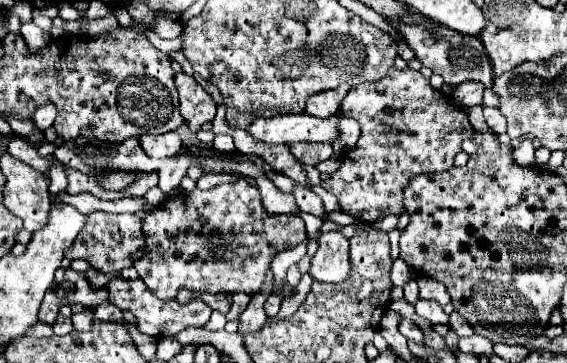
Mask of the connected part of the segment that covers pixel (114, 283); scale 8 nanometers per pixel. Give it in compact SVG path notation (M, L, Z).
M115 278L107 286L109 286L109 302L119 306L121 310L129 310L137 318L137 328L149 336L159 336L159 338L161 336L175 336L177 332L181 332L185 328L203 326L211 316L211 308L201 298L195 298L187 304L181 304L177 298L159 300L149 292L149 288L139 278L137 280Z

